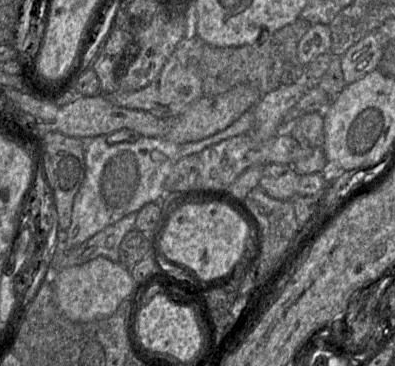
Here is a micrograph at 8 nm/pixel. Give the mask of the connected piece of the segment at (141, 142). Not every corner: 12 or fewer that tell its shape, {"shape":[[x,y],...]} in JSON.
{"shape":[[253,109],[212,136],[175,143],[81,139],[84,179],[67,252],[160,202],[183,157],[241,134]]}

